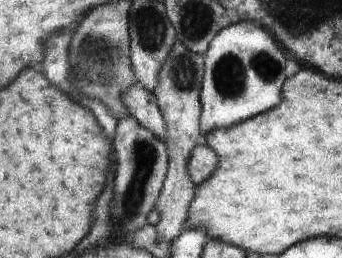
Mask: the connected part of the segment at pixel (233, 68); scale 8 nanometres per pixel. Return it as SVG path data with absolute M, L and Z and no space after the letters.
M242 20L237 24L231 24L221 29L219 33L210 41L207 51L204 53L204 79L203 87L200 91L200 101L203 105L200 125L202 129L201 143L205 145L203 136L213 133L214 130L228 130L233 126L239 125L281 103L281 89L284 81L289 77L287 73L288 61L290 56L281 42L273 37L264 25L254 21Z

